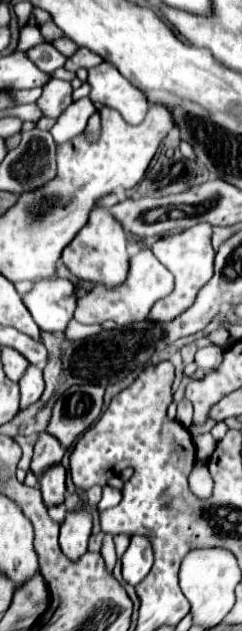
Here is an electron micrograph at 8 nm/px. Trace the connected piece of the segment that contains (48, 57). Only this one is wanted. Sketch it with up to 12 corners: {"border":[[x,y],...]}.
{"border":[[50,43],[28,55],[44,73],[62,67],[66,57]]}

